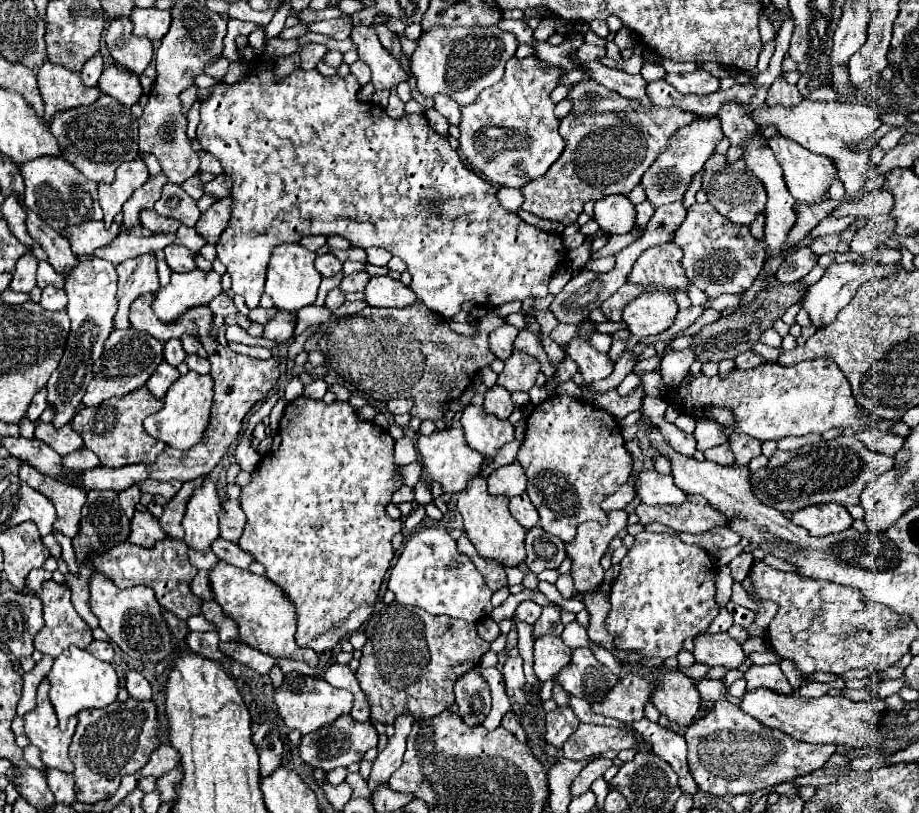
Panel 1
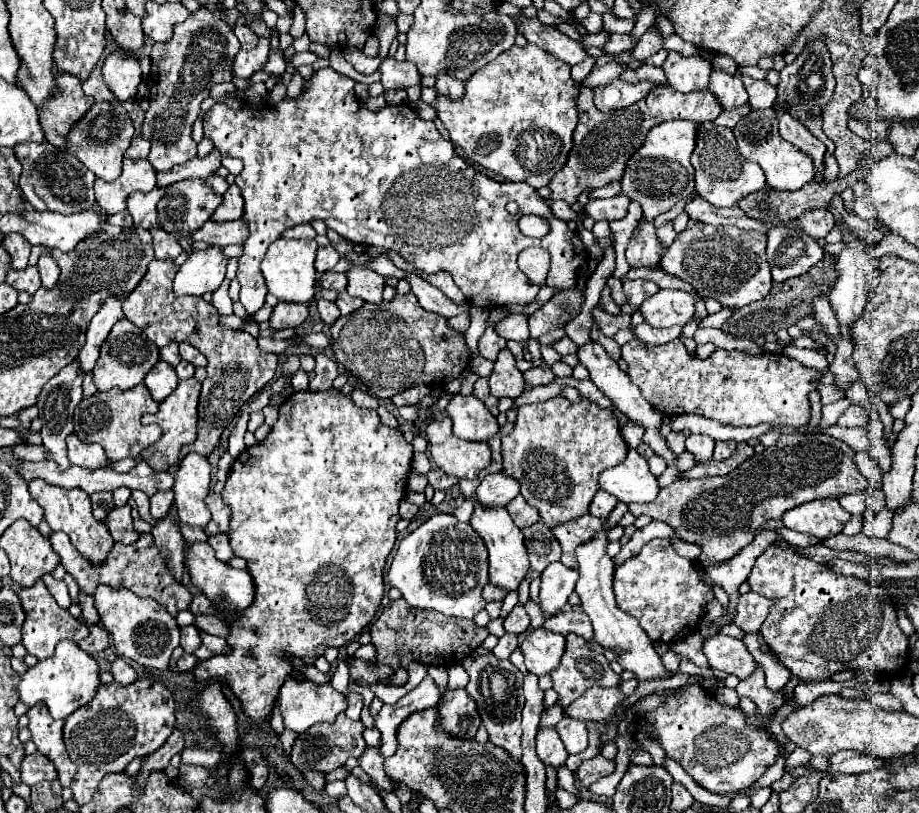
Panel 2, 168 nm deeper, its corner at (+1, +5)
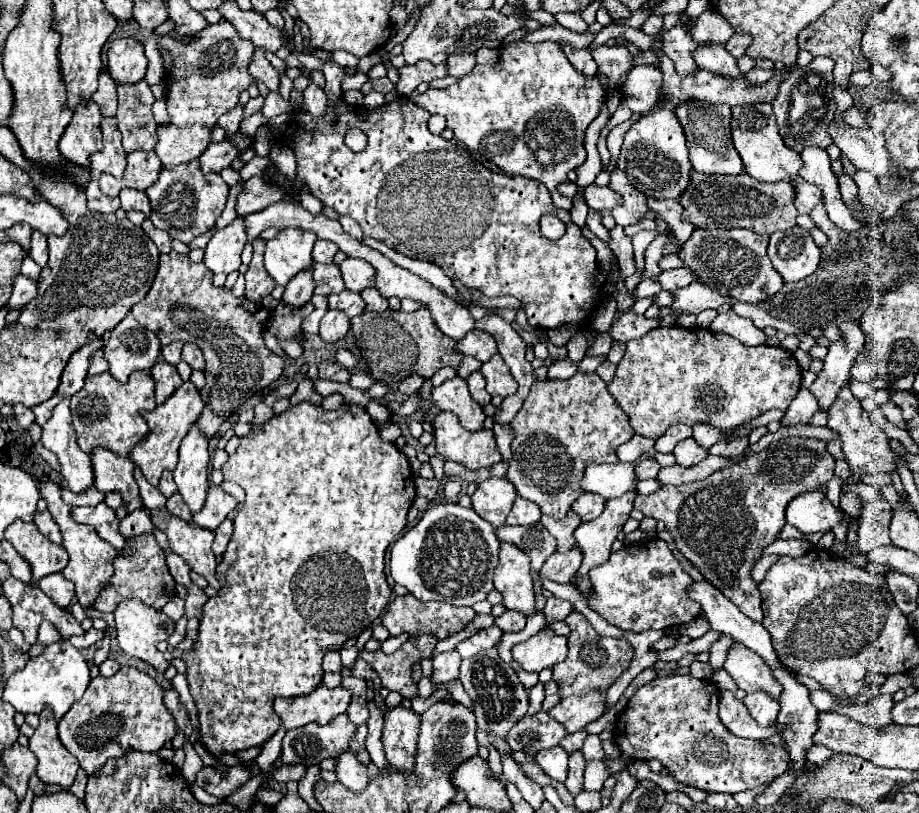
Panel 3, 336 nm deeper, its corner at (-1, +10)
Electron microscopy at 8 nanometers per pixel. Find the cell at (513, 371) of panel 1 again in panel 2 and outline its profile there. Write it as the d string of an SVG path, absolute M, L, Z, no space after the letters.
M502 349L498 353L498 359L494 361L492 375L488 379L490 393L494 397L510 397L516 399L524 391L524 377L522 371L516 369L516 359L508 349Z

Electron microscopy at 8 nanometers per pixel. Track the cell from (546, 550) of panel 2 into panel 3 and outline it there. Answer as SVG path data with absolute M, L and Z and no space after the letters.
M540 524L534 526L500 526L496 528L496 536L500 540L516 544L522 552L526 552L532 560L532 570L538 572L548 556L556 552L556 540L548 536L546 528Z

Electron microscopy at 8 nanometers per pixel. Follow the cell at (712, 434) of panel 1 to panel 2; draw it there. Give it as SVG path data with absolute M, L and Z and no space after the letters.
M688 435L686 451L690 451L694 455L696 463L710 461L712 459L712 451L714 451L714 439L710 439L706 435Z

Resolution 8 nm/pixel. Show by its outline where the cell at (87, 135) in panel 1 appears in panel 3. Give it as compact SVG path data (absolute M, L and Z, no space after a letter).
M106 116L102 118L102 134L104 134L104 150L94 152L94 156L90 158L90 172L92 174L100 174L100 172L108 172L116 178L122 176L124 168L126 168L126 152L120 144L120 130L116 128L116 118Z

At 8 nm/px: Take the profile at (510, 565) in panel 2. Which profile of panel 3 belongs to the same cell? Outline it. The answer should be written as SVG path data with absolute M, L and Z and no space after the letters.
M500 542L500 562L494 572L494 588L504 596L502 604L508 610L518 610L526 616L534 614L534 590L532 590L532 576L530 576L530 560L514 544Z

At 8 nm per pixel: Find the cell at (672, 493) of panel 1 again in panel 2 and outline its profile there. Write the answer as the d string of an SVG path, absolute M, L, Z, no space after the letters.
M636 449L628 451L622 465L604 469L600 473L598 489L614 495L622 503L648 503L654 501L660 491L646 459Z

